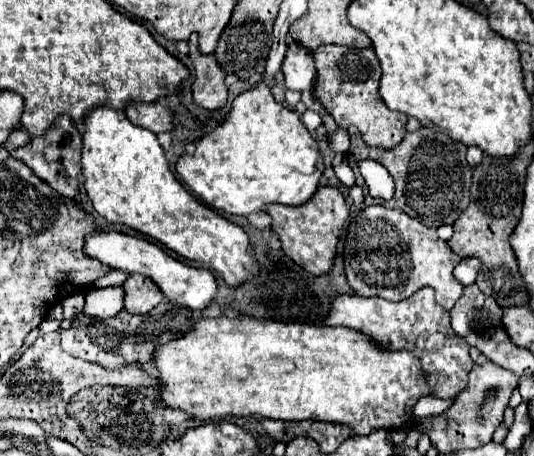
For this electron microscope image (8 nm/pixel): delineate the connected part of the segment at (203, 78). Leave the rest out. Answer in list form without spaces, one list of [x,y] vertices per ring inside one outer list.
[[[197,35],[189,37],[189,57],[195,67],[195,81],[193,81],[193,99],[209,109],[217,111],[227,103],[227,87],[225,87],[225,73],[217,65],[213,55],[203,55],[197,47]]]

